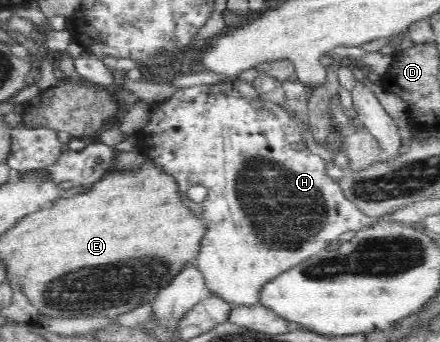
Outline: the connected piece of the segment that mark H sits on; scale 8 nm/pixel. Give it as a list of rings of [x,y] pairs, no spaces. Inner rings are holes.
[[[238,76],[224,78],[216,84],[194,85],[177,89],[168,99],[152,107],[148,123],[135,136],[138,143],[137,149],[145,155],[149,162],[159,165],[170,177],[177,181],[180,201],[196,217],[206,222],[206,231],[201,241],[201,249],[192,264],[202,273],[209,292],[216,293],[233,306],[254,305],[259,301],[262,287],[265,287],[266,283],[272,281],[275,276],[289,271],[302,261],[313,257],[315,253],[331,248],[333,245],[330,245],[330,247],[326,247],[326,245],[328,243],[337,243],[336,239],[342,233],[360,231],[360,229],[372,227],[376,221],[380,221],[380,217],[370,217],[362,213],[356,207],[356,204],[353,204],[343,194],[339,180],[334,180],[325,173],[328,164],[322,158],[313,156],[308,146],[302,149],[295,148],[298,142],[305,139],[301,134],[301,126],[291,117],[290,113],[281,105],[260,97],[252,82],[244,81]],[[194,185],[206,187],[207,197],[203,202],[195,203],[188,198],[186,191]]]

